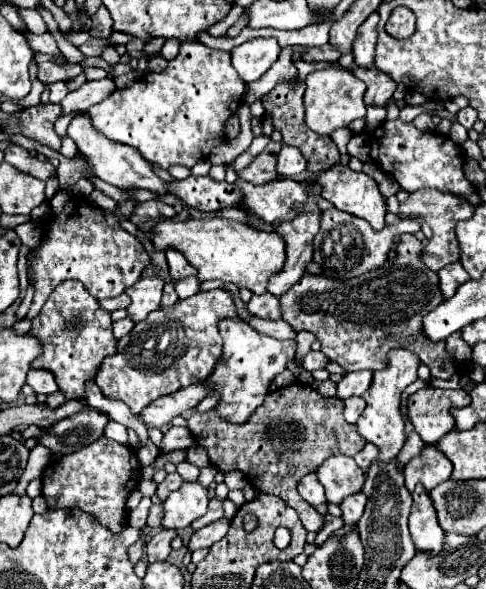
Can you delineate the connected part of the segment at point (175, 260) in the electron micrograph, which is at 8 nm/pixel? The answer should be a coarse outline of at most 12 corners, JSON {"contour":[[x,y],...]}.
{"contour":[[166,250],[172,280],[196,276],[182,252]]}

